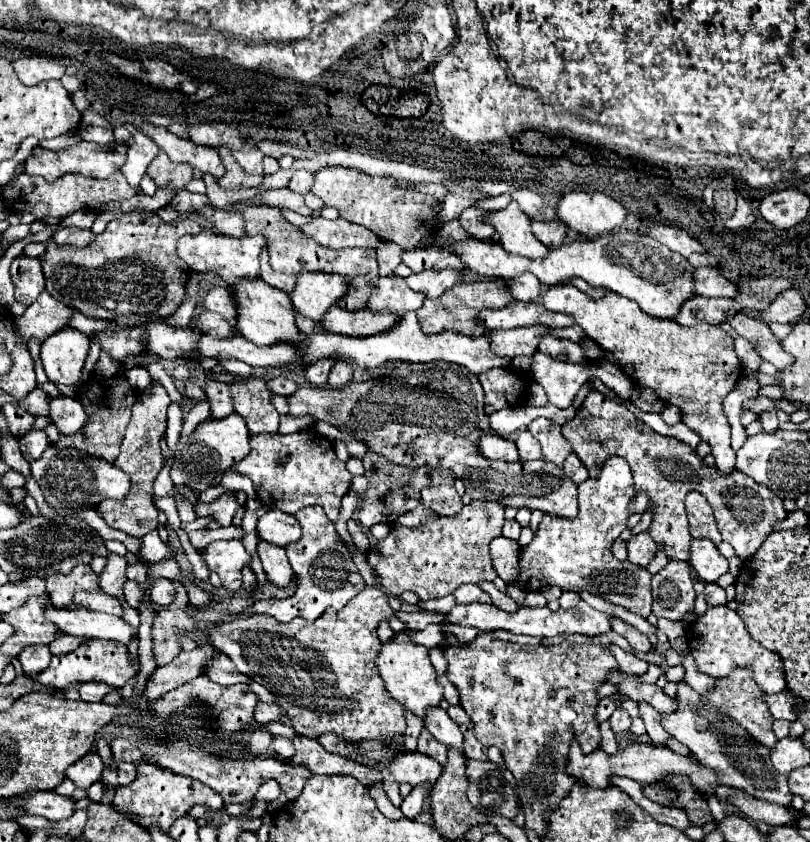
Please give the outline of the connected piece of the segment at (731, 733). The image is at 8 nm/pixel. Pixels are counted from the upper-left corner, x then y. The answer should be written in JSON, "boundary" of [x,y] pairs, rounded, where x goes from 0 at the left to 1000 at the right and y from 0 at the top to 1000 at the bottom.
{"boundary":[[[847,810],[837,812],[835,831],[837,831],[837,843],[817,850],[817,865],[837,881],[849,886],[852,893],[862,898],[867,910],[881,914],[891,933],[906,933],[926,945],[958,955],[978,952],[978,941],[973,938],[970,922],[956,919],[951,905],[951,891],[946,886],[933,884],[933,879],[926,876],[921,867],[904,862],[904,857],[894,857],[889,848],[879,848],[879,843],[869,843],[869,838],[864,838],[864,824],[854,819]]]}

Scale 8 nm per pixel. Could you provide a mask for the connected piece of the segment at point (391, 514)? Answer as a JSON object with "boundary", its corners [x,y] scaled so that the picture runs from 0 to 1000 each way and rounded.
{"boundary":[[[454,534],[452,542],[449,542],[449,556],[452,556],[452,563],[449,563],[449,565],[454,568],[454,582],[449,584],[447,596],[444,596],[444,601],[442,601],[442,620],[444,620],[447,625],[452,625],[452,627],[457,627],[457,625],[462,625],[462,622],[484,622],[494,610],[501,610],[504,606],[511,606],[511,603],[519,599],[519,582],[533,570],[533,567],[557,567],[556,558],[528,558],[528,561],[523,561],[521,556],[489,553],[489,551],[484,551],[481,546],[477,546],[474,542],[469,542],[469,539],[459,537],[459,534]]]}

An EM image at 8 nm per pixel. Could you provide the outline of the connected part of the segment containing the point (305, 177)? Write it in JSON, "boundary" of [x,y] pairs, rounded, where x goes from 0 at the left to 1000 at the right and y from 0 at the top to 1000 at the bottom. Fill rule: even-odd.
{"boundary":[[[368,202],[363,207],[363,211],[358,214],[356,223],[368,228],[368,230],[380,230],[385,226],[385,219],[388,219],[388,207],[385,204],[378,204],[378,202]]]}

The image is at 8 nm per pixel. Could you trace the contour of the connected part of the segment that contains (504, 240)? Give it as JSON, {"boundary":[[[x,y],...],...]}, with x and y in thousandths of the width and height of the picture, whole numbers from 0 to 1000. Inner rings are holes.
{"boundary":[[[632,239],[625,249],[607,252],[602,264],[617,278],[617,290],[625,299],[649,306],[674,306],[679,295],[672,292],[654,271],[654,259],[644,252],[638,240]]]}

